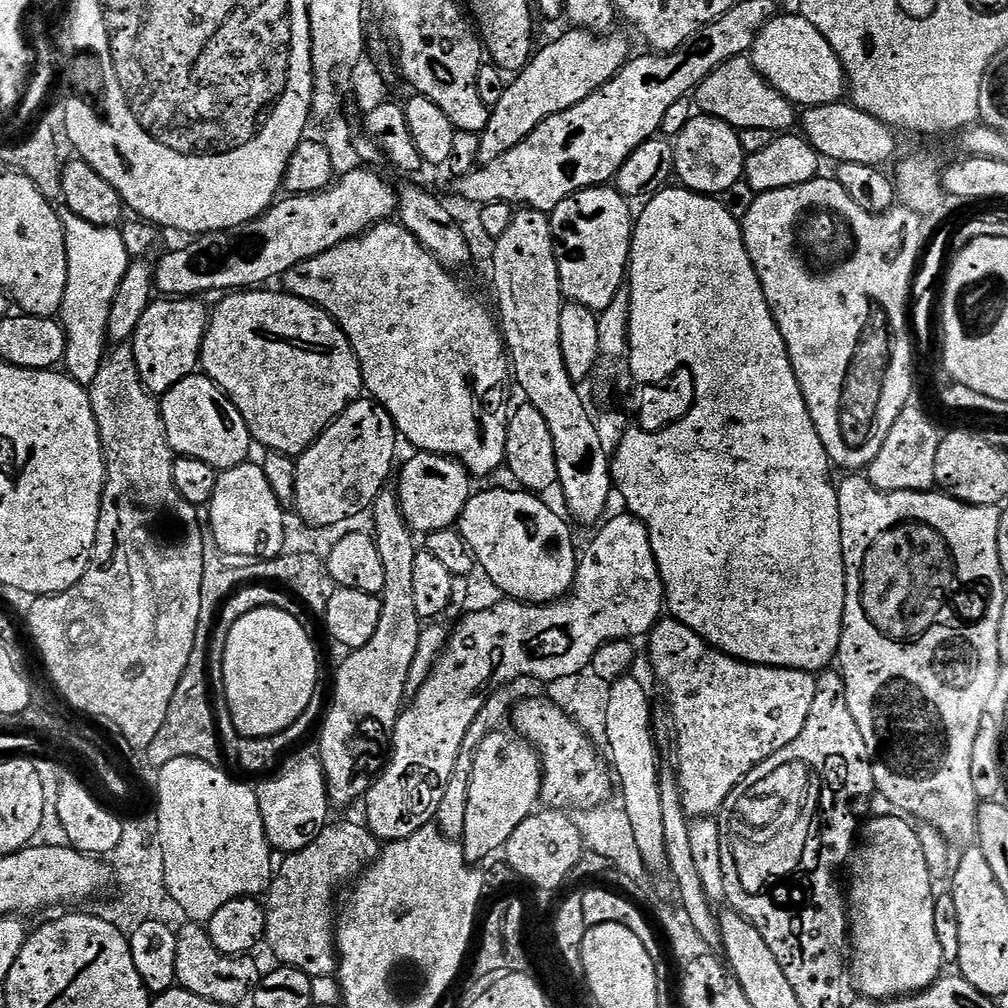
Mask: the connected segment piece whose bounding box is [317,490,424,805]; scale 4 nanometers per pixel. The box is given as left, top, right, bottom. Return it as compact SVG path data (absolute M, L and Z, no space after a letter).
M391 490L380 492L372 503L371 512L374 539L385 571L385 585L380 595L382 613L370 642L353 649L348 660L334 672L334 698L324 718L317 749L322 774L327 778L328 798L333 805L342 803L345 794L360 798L368 791L369 779L356 776L357 761L346 752L342 742L350 738L354 726L368 712L372 716L376 714L376 718L384 724L396 724L405 703L404 692L408 690L410 666L413 665L424 629L414 601L414 558L418 540L404 517L401 497L397 493L395 496Z

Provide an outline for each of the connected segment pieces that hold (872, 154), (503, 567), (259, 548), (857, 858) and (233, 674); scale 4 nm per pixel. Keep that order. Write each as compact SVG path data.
M851 102L803 109L802 128L803 124L804 139L810 142L810 146L814 146L816 153L825 161L832 160L836 164L862 162L862 166L880 168L888 166L884 164L890 163L892 159L897 159L896 151L900 148L897 129L858 110Z
M508 488L477 491L462 510L458 531L470 546L477 565L494 580L505 597L537 606L552 604L572 591L578 547L572 541L569 521L563 515L560 517L544 498L527 490L515 491Z
M249 462L225 468L217 475L212 502L206 508L206 520L216 545L225 557L249 556L252 560L271 562L283 553L285 513L280 499L274 490L270 490L263 467L259 463Z
M903 815L876 816L863 825L858 847L850 861L852 881L846 884L846 907L850 913L850 976L861 997L891 1000L927 990L945 971L942 946L934 931L934 881L922 852L919 834Z
M256 608L248 612L232 628L228 640L223 641L224 646L224 691L223 699L228 699L228 712L232 715L232 724L237 728L239 735L244 738L255 738L257 736L277 736L279 732L287 732L300 720L300 715L312 704L316 696L316 679L320 676L320 664L316 661L316 644L312 641L310 633L304 629L304 624L296 616L283 612L280 608Z

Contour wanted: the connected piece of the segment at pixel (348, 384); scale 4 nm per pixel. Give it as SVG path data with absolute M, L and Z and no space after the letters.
M237 290L225 295L221 299L224 301L217 308L211 309L208 329L204 335L202 350L200 351L199 367L202 369L203 375L209 376L226 393L230 402L234 402L238 414L242 414L253 441L259 447L261 444L264 450L268 452L281 452L283 456L298 458L327 430L333 420L337 420L353 402L361 399L364 379L362 378L360 363L350 346L347 334L337 326L336 320L330 313L324 312L319 306L311 304L309 300L304 300L301 296L290 296L283 290L268 291L272 290Z

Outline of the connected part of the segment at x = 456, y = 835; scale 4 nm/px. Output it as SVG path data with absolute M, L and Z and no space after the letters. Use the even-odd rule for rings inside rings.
M528 678L513 680L509 684L505 684L488 696L486 705L482 706L481 713L474 718L473 725L466 732L465 741L458 752L458 762L454 762L454 774L450 778L450 782L446 786L446 790L442 794L442 802L438 802L438 806L434 810L434 823L444 835L457 841L464 834L464 823L466 822L466 802L470 798L470 782L468 776L473 772L473 760L476 757L477 746L486 739L493 731L497 731L503 724L504 720L509 717L512 709L522 700L528 693Z

